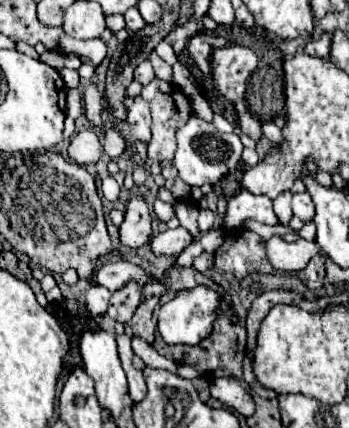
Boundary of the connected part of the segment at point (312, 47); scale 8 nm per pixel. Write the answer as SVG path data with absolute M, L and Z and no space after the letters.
M321 33L321 37L307 41L305 51L309 55L315 55L315 57L327 57L329 55L329 47L331 47L331 33Z

